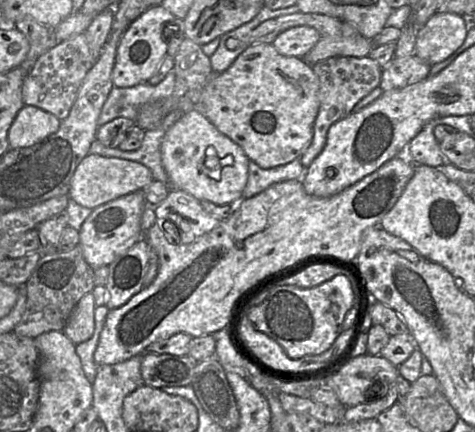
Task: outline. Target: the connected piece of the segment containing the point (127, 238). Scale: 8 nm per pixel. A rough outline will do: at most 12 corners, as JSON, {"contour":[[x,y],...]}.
{"contour":[[137,191],[93,209],[79,246],[93,268],[142,238]]}

